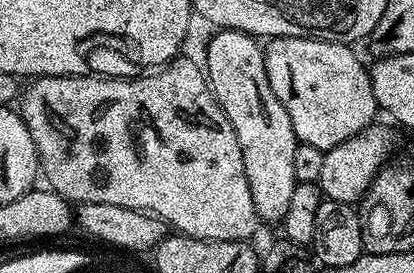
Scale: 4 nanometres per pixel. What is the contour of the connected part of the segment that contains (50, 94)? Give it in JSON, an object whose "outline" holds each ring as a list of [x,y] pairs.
{"outline":[[[185,56],[177,57],[168,63],[167,66],[157,69],[155,72],[148,72],[145,78],[88,78],[89,76],[73,76],[70,78],[37,78],[27,83],[22,97],[18,102],[18,113],[23,118],[26,128],[30,128],[30,136],[34,140],[34,148],[40,157],[40,174],[49,187],[62,198],[67,198],[69,203],[79,204],[81,202],[93,202],[94,204],[114,204],[118,208],[130,208],[131,210],[142,210],[163,220],[173,231],[179,232],[190,238],[205,238],[208,242],[243,242],[251,239],[251,234],[258,227],[256,209],[254,208],[254,196],[250,196],[250,184],[246,180],[246,172],[242,164],[242,148],[238,148],[238,136],[234,136],[234,128],[230,128],[230,120],[226,120],[226,112],[216,103],[216,97],[212,94],[212,89],[208,87],[207,77],[199,61],[191,62]]]}

